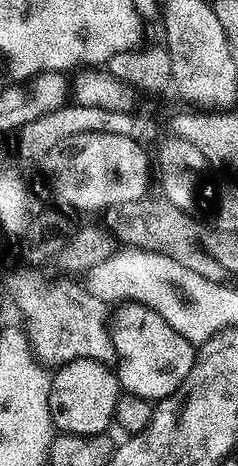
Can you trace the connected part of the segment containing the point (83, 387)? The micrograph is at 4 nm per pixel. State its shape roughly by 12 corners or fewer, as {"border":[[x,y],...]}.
{"border":[[92,359],[51,376],[55,430],[102,435],[115,423],[118,374]]}

